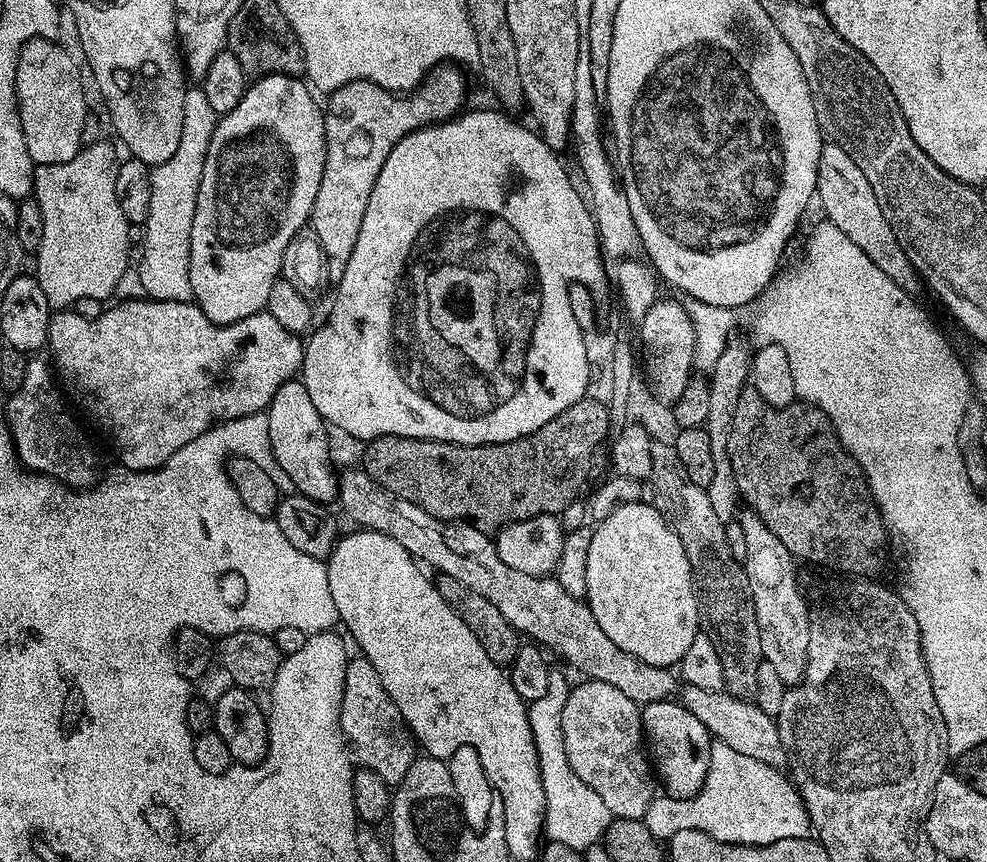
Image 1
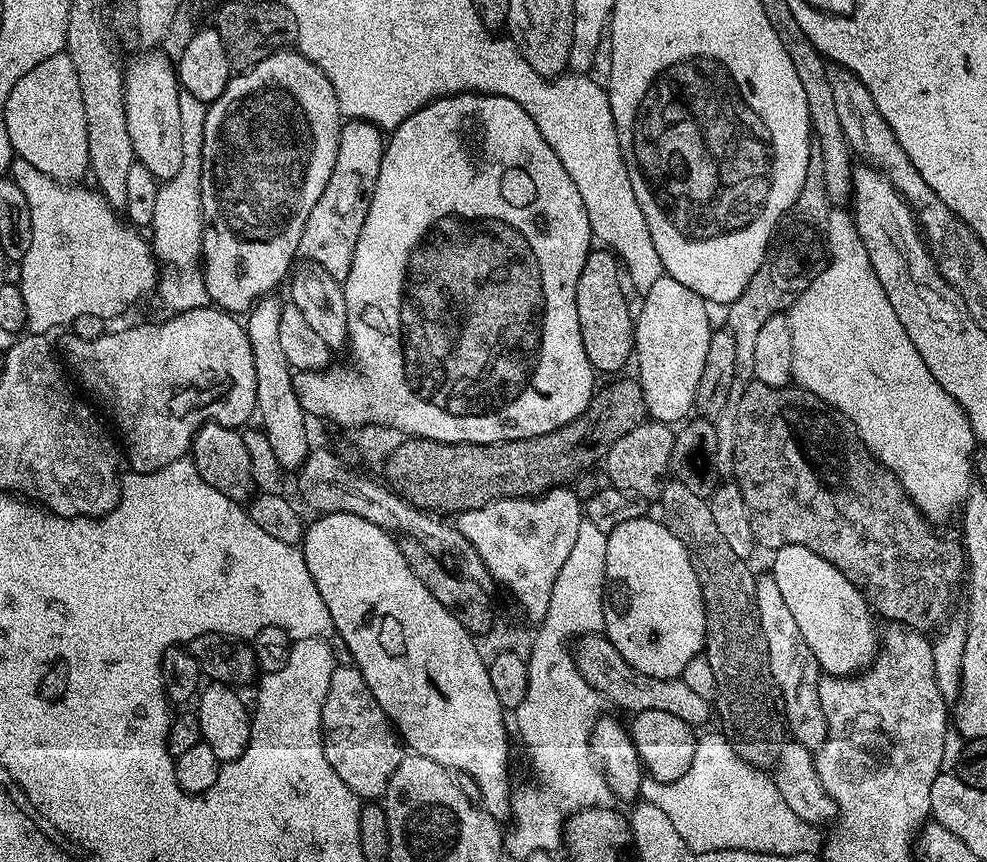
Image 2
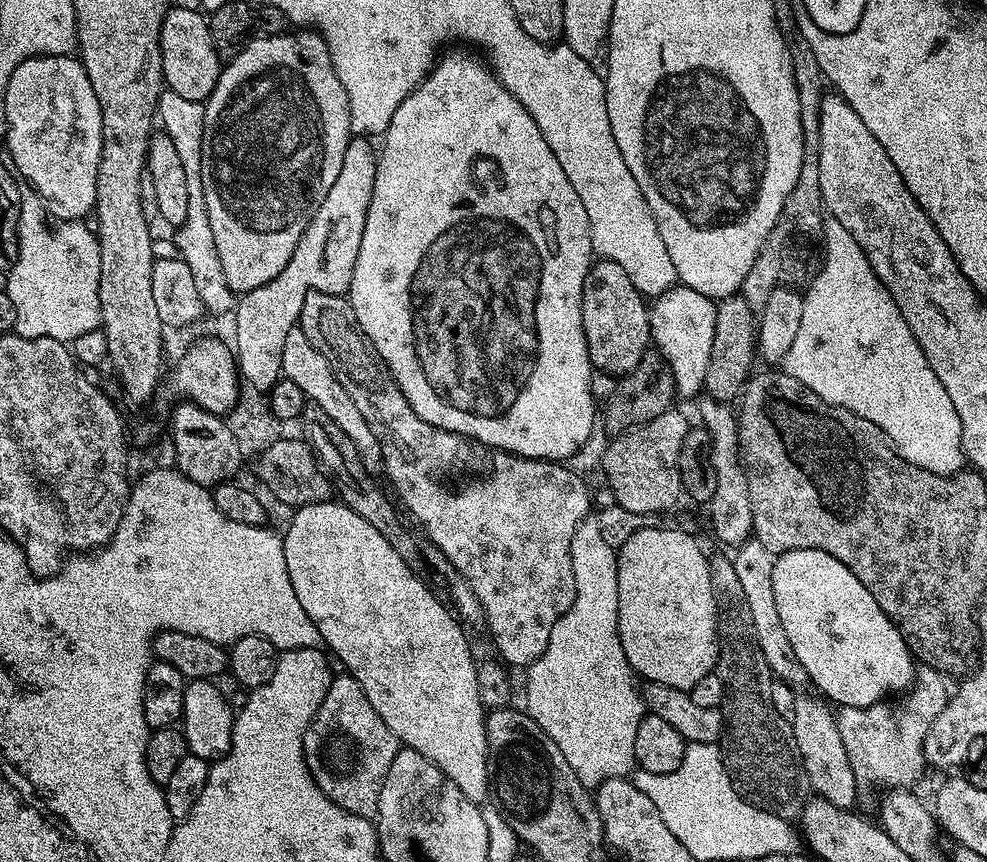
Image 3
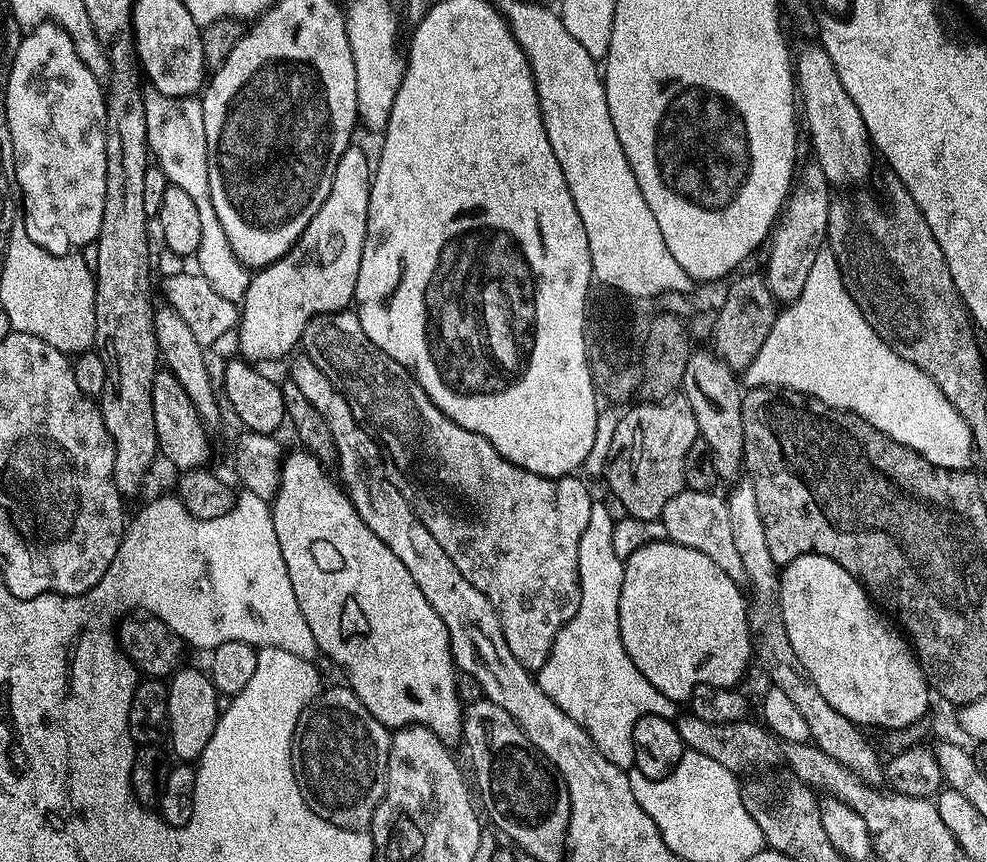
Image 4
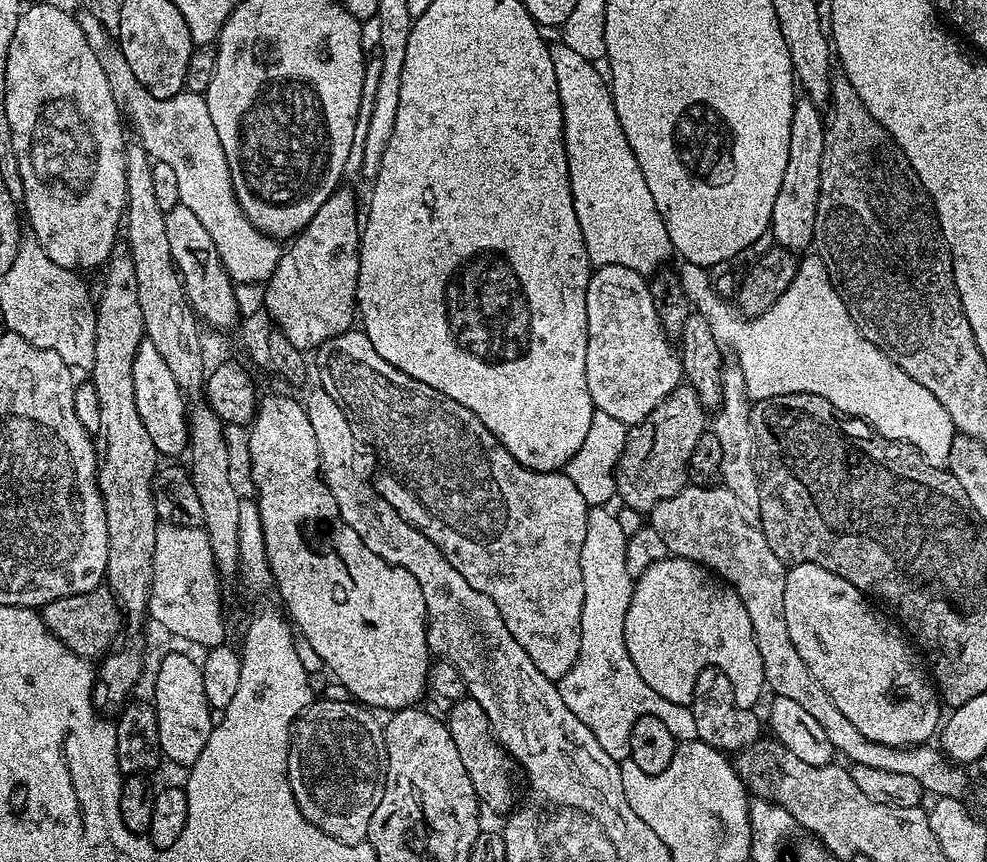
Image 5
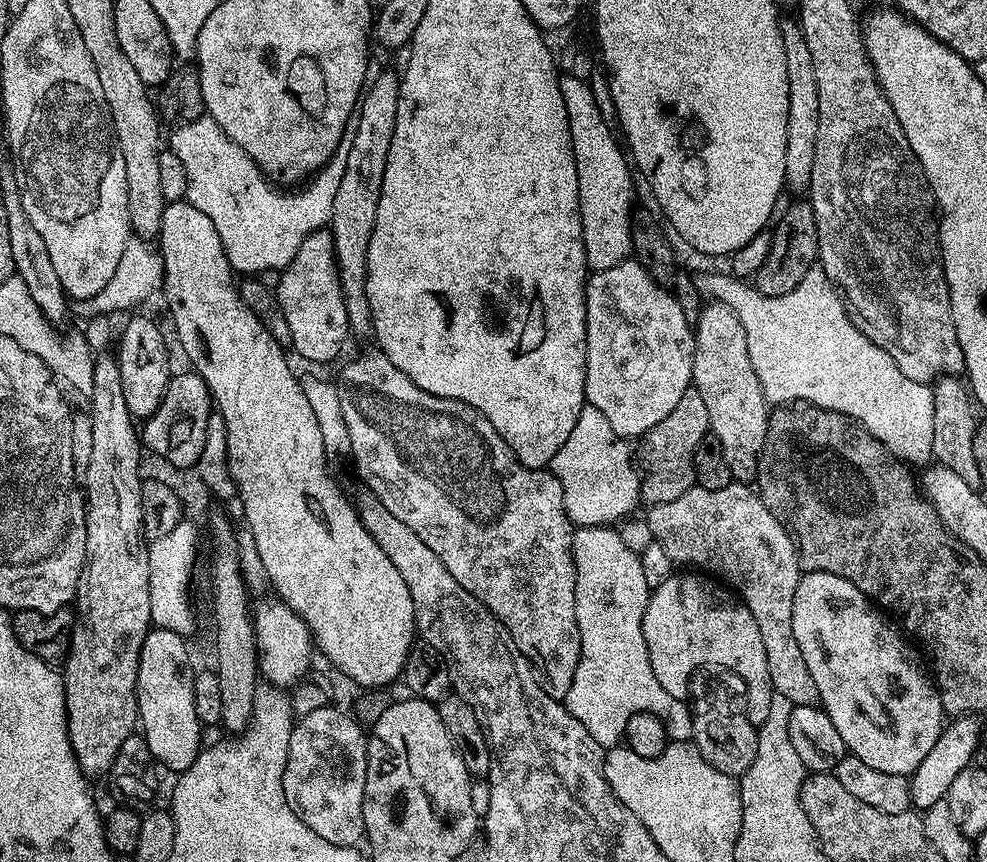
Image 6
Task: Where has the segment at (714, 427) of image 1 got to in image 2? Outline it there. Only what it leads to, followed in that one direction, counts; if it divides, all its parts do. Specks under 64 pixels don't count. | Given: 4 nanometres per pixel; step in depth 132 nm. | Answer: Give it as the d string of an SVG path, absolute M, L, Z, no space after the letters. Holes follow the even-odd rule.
M814 144L811 148L810 162L807 163L806 179L802 184L801 193L794 202L794 206L780 220L772 241L768 245L767 254L764 255L763 264L755 272L750 282L746 282L746 290L738 294L738 298L733 304L727 305L728 324L726 330L734 338L734 386L730 386L730 398L726 398L726 410L714 422L716 433L718 434L718 450L714 454L714 466L716 467L717 477L728 478L732 476L732 455L734 454L734 438L736 437L736 411L738 402L742 402L742 394L754 377L754 345L758 338L762 325L766 318L781 315L785 310L792 307L792 303L808 289L810 282L816 280L818 274L824 272L824 267L828 263L826 259L826 231L830 226L831 201L828 197L824 184L824 166L821 156L821 149Z

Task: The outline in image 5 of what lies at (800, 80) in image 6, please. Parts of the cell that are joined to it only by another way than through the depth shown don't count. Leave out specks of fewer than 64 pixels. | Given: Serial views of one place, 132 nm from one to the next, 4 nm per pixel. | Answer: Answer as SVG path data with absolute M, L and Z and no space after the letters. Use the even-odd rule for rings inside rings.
M801 95L790 118L790 154L786 154L786 170L782 174L782 186L778 186L778 198L774 198L770 229L777 245L793 254L814 244L814 218L818 210L818 190L822 178L822 150L824 149L825 113L821 105L809 96Z

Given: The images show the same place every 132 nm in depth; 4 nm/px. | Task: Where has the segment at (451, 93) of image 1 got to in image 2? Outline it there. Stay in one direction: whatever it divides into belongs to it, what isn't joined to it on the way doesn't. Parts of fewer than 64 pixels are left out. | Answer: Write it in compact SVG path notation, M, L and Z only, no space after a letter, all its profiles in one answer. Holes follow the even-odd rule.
M348 120L341 127L338 158L334 158L330 182L326 190L322 190L322 198L314 202L314 210L310 210L310 218L306 218L306 226L302 230L299 255L305 261L321 264L341 282L350 274L350 266L354 262L354 246L358 246L358 234L362 234L362 226L370 210L370 198L378 182L385 143L381 129L365 120Z

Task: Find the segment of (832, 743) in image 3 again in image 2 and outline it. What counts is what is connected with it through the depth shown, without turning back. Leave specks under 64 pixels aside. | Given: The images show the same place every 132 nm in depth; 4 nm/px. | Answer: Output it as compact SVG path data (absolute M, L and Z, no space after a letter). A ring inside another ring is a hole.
M771 574L756 576L756 601L762 634L766 638L770 674L782 705L782 719L795 743L815 750L828 737L826 718L822 714L822 698L818 698L822 675L820 663L814 658L810 646L806 646L806 638L802 638L802 630L798 630L798 622L794 622L794 614L790 614L778 590L778 582L774 582Z

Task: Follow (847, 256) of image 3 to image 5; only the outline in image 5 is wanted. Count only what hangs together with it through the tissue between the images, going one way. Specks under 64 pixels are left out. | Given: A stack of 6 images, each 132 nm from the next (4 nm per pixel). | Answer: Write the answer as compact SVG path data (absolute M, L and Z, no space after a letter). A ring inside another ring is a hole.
M809 255L808 264L801 263L794 274L794 282L775 300L762 315L746 318L735 303L723 300L716 293L709 273L697 264L687 262L679 265L678 271L682 290L686 290L686 298L694 305L695 311L701 312L710 322L710 330L714 338L722 346L732 347L734 363L742 370L742 378L746 378L746 390L749 400L765 400L771 396L785 396L795 392L818 394L826 398L835 408L839 408L845 416L856 416L872 425L872 429L880 432L887 440L903 440L913 446L924 456L927 464L935 468L947 468L950 458L950 442L954 435L952 419L946 414L946 406L934 398L934 394L923 391L919 384L912 383L901 368L896 367L888 355L874 350L863 336L856 330L856 324L848 319L848 311L842 303L840 292L832 287L830 274L824 271L822 258Z

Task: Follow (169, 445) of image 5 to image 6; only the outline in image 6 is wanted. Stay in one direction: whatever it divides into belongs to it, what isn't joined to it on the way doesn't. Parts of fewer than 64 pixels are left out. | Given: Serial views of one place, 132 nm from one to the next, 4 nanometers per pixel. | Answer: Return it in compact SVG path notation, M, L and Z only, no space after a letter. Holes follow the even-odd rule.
M136 316L124 329L119 329L120 349L114 352L118 366L122 370L122 394L126 394L126 406L133 418L146 418L158 410L162 394L170 379L168 372L168 344L160 333L160 328L144 316Z

